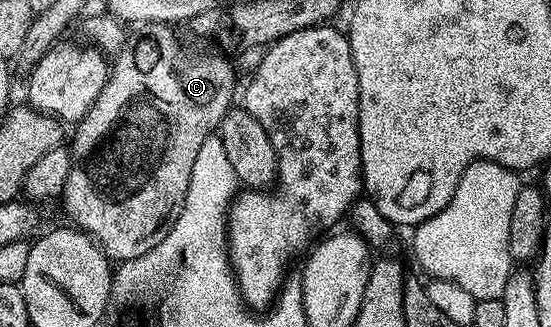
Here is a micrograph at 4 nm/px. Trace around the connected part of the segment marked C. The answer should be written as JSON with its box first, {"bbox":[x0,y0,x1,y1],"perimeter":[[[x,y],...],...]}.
{"bbox":[60,24,235,262],"perimeter":[[[152,24],[145,29],[146,32],[138,41],[127,43],[121,52],[113,57],[112,67],[109,69],[104,90],[96,98],[96,102],[84,114],[84,118],[77,121],[74,132],[74,144],[72,143],[72,160],[68,182],[64,182],[64,190],[60,197],[62,208],[71,225],[88,233],[102,248],[102,251],[110,257],[111,261],[121,262],[140,258],[140,254],[148,254],[152,246],[156,246],[172,230],[176,218],[180,218],[180,210],[184,206],[184,198],[188,194],[188,182],[192,179],[192,166],[196,163],[196,154],[200,151],[200,145],[204,138],[215,135],[219,131],[219,124],[225,118],[227,112],[235,103],[234,100],[234,68],[229,64],[227,57],[218,56],[193,56],[182,49],[178,41],[175,29],[168,24]]]}

